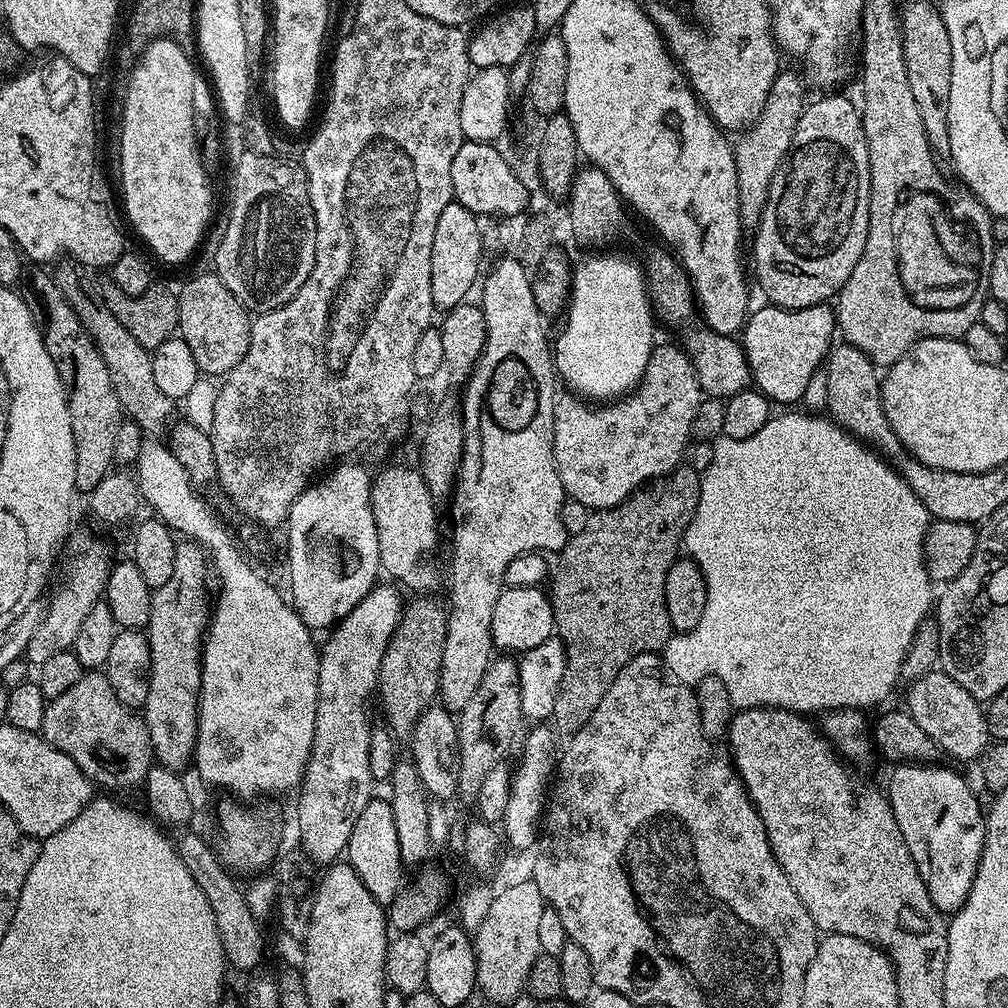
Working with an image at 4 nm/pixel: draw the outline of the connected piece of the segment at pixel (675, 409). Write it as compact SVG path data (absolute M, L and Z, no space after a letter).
M657 343L650 354L644 379L631 394L615 402L593 406L575 394L557 395L554 406L556 469L562 478L565 493L571 499L573 496L578 503L585 504L588 510L618 506L637 488L670 475L675 468L685 463L684 451L687 450L688 443L694 440L692 427L696 421L696 412L700 409L702 393L692 359L679 343L676 344Z

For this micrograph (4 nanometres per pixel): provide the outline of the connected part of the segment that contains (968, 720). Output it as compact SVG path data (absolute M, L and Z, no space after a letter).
M933 670L909 685L906 710L918 726L938 742L941 751L962 760L977 761L990 744L983 705L942 670Z

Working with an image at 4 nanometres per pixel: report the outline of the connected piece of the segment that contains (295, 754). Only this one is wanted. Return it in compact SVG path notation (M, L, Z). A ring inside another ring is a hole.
M145 438L140 447L140 453L134 465L134 475L140 486L140 494L145 505L149 504L153 508L155 515L163 520L173 533L187 538L200 545L204 549L209 561L210 572L214 577L214 584L220 587L220 593L215 593L214 603L210 608L210 619L208 621L208 631L204 634L204 650L200 654L200 709L198 710L198 734L196 735L196 755L194 757L194 768L196 772L208 784L213 784L216 788L225 788L225 793L239 798L244 802L256 802L259 796L276 796L279 792L295 793L299 789L300 782L304 778L304 768L308 764L308 759L312 753L312 743L314 742L314 728L316 715L318 714L318 666L320 665L320 653L318 644L312 641L314 636L313 629L308 628L302 622L302 618L297 614L295 607L287 599L284 600L276 593L276 588L272 584L264 581L264 576L260 572L252 569L253 561L242 551L234 532L227 528L222 521L216 517L216 512L203 500L196 496L197 485L192 483L188 477L188 472L174 458L171 447L167 443L161 442L156 438Z

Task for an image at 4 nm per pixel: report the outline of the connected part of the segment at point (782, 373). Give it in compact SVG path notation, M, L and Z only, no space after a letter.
M827 303L809 308L763 306L749 315L742 329L742 347L755 387L780 406L803 401L810 377L825 363L838 332L835 311Z

